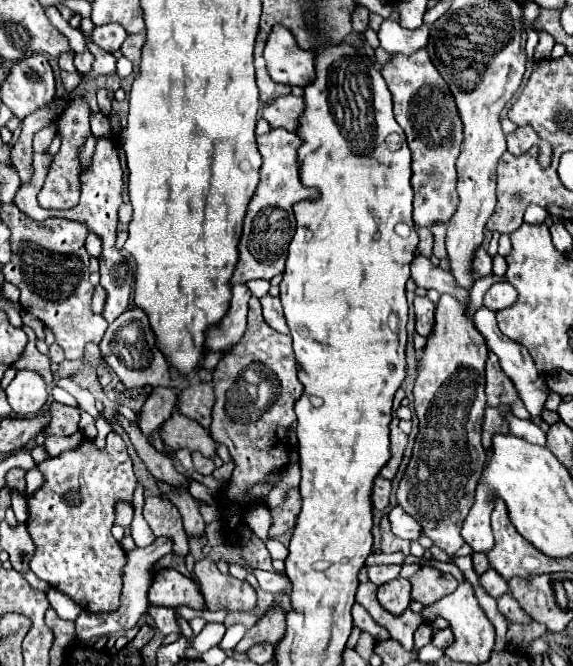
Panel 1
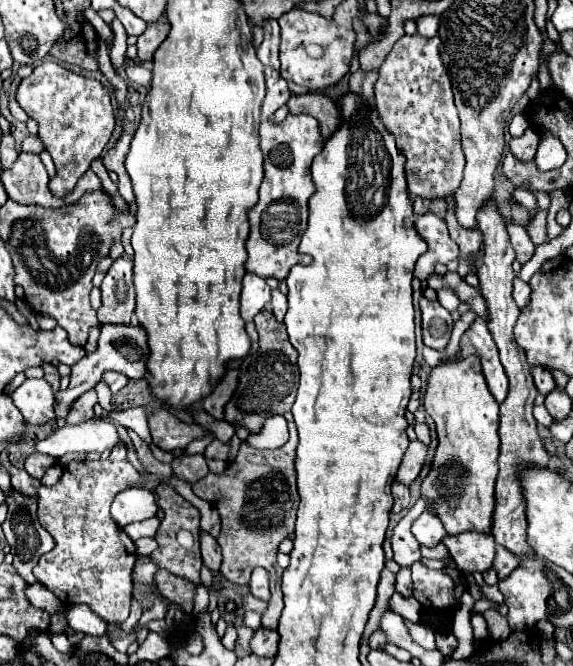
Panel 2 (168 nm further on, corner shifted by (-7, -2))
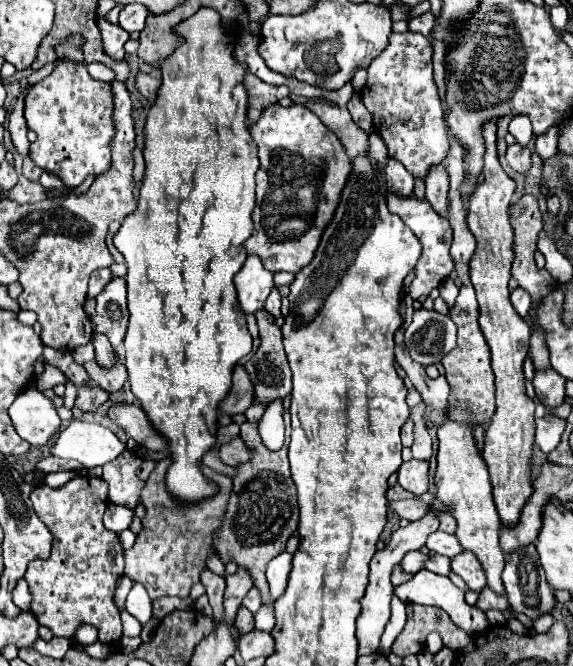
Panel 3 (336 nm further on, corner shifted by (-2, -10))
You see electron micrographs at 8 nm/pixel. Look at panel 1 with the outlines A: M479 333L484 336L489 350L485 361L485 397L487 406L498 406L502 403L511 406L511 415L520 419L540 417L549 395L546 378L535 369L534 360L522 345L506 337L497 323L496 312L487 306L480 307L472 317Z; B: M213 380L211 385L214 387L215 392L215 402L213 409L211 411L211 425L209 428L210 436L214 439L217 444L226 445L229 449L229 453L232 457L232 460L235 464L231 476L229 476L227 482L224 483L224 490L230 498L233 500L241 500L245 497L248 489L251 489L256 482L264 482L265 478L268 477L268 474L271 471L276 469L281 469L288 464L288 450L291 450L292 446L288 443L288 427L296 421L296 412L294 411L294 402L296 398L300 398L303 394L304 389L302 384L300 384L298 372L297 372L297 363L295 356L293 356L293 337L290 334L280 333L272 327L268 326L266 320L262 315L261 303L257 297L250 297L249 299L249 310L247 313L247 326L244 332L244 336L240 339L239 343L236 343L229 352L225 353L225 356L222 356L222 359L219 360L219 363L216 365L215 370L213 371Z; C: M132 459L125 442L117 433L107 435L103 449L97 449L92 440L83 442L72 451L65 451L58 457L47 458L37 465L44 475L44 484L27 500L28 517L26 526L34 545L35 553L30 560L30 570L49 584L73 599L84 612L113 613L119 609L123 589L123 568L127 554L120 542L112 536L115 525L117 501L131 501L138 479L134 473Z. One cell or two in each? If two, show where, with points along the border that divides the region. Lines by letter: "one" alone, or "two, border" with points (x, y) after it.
A: two, border (489, 351), (491, 350), (497, 356), (501, 370), (515, 387), (515, 391), (529, 418)
B: one
C: one

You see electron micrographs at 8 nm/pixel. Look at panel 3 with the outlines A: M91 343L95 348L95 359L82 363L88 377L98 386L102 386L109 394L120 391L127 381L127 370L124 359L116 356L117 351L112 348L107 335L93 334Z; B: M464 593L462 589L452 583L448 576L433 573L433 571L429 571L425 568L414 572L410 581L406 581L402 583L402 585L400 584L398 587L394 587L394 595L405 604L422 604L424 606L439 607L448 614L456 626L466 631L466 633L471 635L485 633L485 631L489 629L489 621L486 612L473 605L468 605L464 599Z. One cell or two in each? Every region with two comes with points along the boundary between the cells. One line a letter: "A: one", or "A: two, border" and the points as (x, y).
A: two, border (119, 358), (110, 366), (105, 366), (94, 359)
B: one

